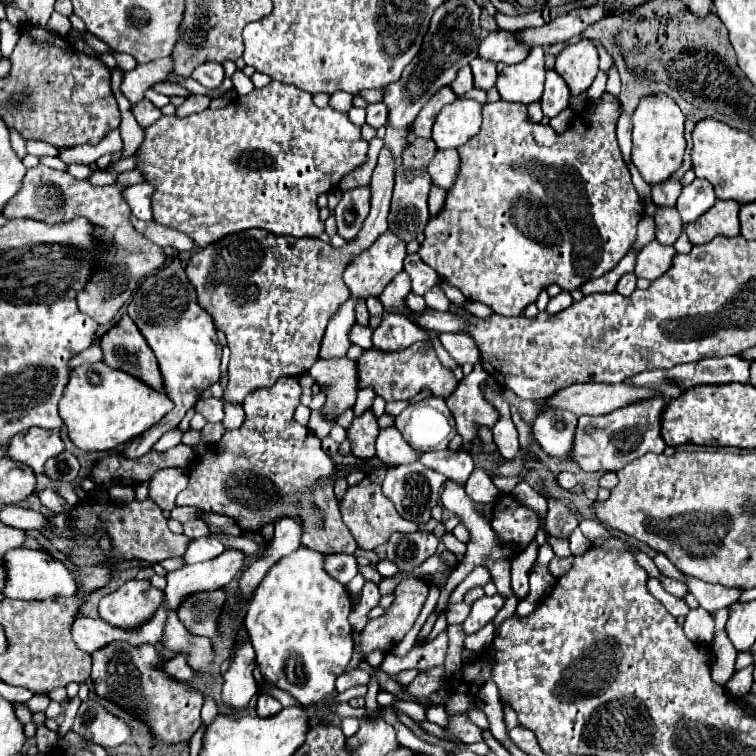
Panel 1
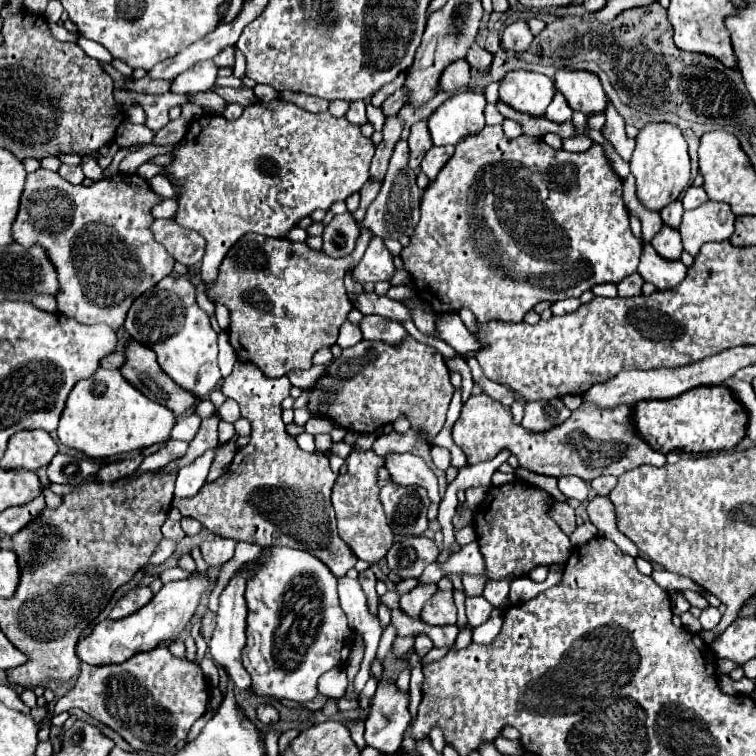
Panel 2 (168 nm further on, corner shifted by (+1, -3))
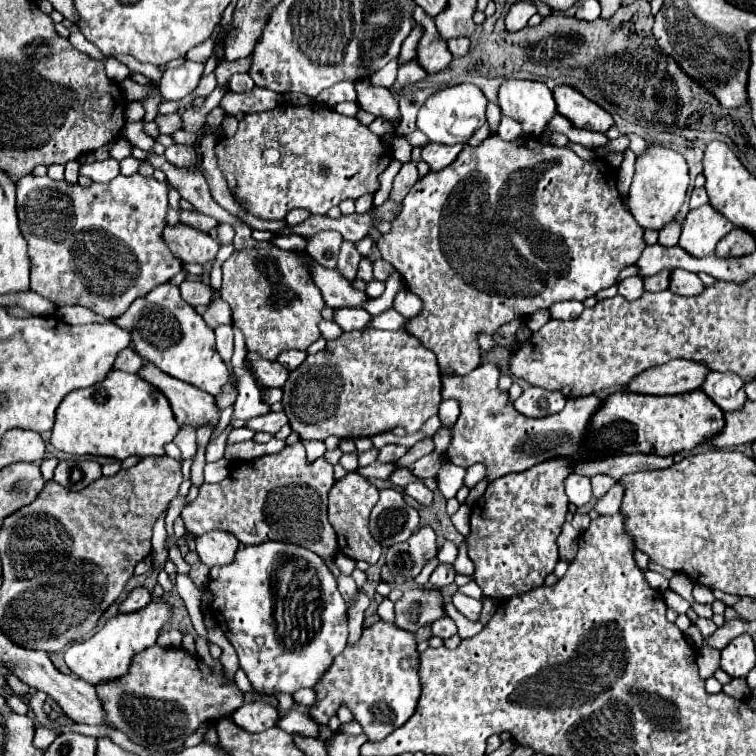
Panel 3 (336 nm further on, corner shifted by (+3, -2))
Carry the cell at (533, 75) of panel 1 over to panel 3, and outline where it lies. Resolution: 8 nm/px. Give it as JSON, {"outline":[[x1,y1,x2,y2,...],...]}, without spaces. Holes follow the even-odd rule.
{"outline":[[507,79,499,89,499,107,505,117,521,123,523,135,539,137,553,119,555,99,545,83]]}

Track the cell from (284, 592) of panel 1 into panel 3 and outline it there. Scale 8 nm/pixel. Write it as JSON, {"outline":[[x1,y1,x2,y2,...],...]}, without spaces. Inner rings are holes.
{"outline":[[285,541,243,547,237,551,233,563,225,567,217,565,209,571,207,589,213,595,211,613,217,625,235,647,241,667,261,695,273,695,275,691,295,693,303,687,313,687,347,645,347,607,337,589,337,579,325,561,305,547],[257,639,263,639,263,645,257,645]]}

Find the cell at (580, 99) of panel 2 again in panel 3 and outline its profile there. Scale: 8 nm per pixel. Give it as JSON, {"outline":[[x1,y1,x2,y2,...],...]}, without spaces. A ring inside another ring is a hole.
{"outline":[[567,85,555,87,553,97,557,103,557,113,567,117,573,123,573,127,599,133,605,133,613,127,613,117,605,109,593,105,589,99,581,97,581,93,567,89]]}

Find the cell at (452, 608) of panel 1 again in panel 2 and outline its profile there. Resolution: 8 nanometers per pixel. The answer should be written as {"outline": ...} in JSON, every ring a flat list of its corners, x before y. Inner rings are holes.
{"outline":[[437,592,427,606,423,606,421,620,431,626,445,626,457,622,457,606,453,602,453,592]]}

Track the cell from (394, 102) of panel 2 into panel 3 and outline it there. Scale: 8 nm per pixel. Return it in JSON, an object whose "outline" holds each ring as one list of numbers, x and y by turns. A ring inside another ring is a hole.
{"outline":[[413,59,413,61,409,61,409,63,405,63,405,65,399,67,399,75,397,75,397,81,395,81,395,85,391,87,391,91,397,93,401,87,411,85,411,83,417,83,417,81,421,81,425,75,427,75,425,69,421,69,421,65]]}

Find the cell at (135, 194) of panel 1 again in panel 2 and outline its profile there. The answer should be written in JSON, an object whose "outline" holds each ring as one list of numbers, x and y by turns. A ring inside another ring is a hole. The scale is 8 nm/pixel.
{"outline":[[165,198,151,208,151,216,153,218,171,218,171,214,175,214,175,206,177,206,177,202,173,198]]}

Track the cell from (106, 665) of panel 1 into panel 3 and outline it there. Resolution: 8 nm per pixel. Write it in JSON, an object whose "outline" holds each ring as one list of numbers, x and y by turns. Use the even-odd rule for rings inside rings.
{"outline":[[159,645,141,651,125,677,109,681,109,685,97,685,97,695,105,705,109,723,131,741,143,745,151,755,181,749,199,725,215,723,219,717,227,717,227,713,231,715,243,705,243,693,235,681,225,677,225,671,213,675,211,667,197,655,185,649,163,649]]}

